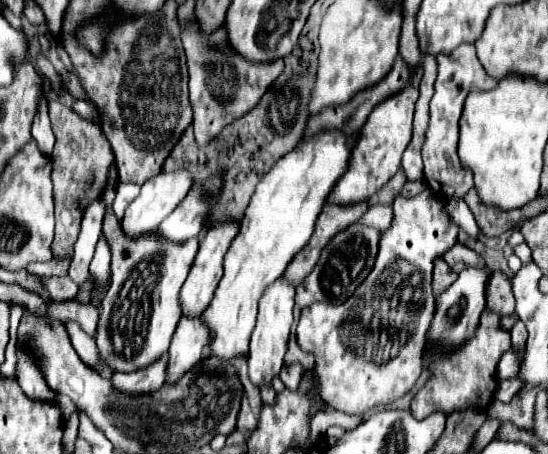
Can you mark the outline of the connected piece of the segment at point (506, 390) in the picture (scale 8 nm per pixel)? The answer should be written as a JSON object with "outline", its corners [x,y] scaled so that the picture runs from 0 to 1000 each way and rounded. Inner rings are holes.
{"outline":[[[942,822],[934,835],[923,835],[923,839],[912,839],[909,844],[909,861],[905,861],[905,879],[912,879],[916,888],[931,888],[934,874],[953,857],[956,848],[956,835],[949,830],[949,822]]]}

